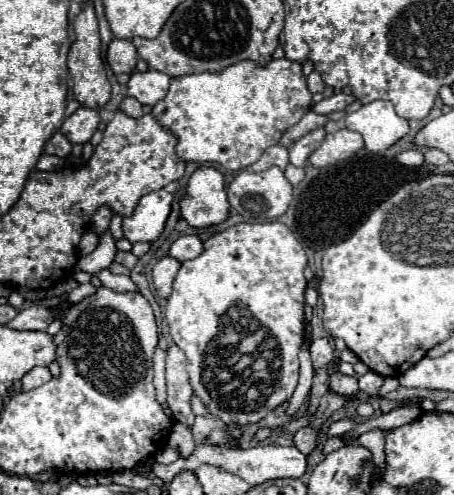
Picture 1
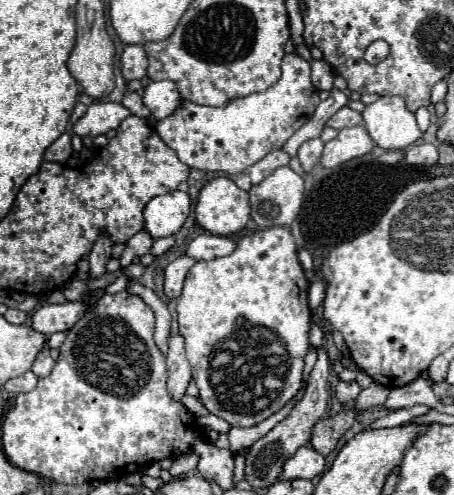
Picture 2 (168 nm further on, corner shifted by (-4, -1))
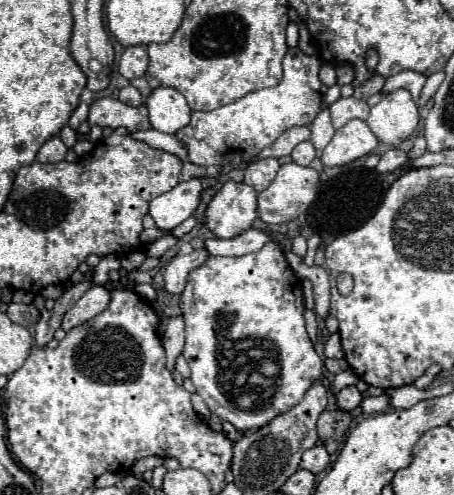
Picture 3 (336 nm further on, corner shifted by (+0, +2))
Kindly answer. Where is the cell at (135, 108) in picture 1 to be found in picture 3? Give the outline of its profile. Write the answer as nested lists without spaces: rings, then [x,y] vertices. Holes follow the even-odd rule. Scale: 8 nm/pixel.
[[[124,86],[124,88],[120,88],[120,92],[118,92],[118,100],[122,100],[122,102],[126,102],[126,104],[132,104],[132,106],[140,106],[140,104],[144,104],[144,98],[140,96],[140,92],[134,88],[134,86]]]

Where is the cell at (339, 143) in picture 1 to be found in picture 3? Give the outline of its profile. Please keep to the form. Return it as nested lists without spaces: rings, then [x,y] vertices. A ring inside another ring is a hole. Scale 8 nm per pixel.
[[[350,120],[338,128],[330,144],[322,152],[324,166],[344,166],[370,154],[378,146],[378,138],[372,134],[364,120]]]

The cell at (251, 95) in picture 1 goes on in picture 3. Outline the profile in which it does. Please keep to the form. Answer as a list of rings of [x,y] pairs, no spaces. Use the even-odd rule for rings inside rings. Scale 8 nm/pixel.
[[[290,48],[288,54],[284,56],[284,78],[278,86],[250,92],[248,96],[244,96],[232,104],[220,106],[212,112],[192,112],[192,122],[176,134],[188,146],[188,160],[198,166],[210,166],[210,164],[224,166],[224,164],[246,162],[252,156],[256,156],[258,152],[262,152],[266,146],[270,146],[282,132],[286,132],[294,126],[310,126],[312,120],[316,118],[316,114],[320,112],[320,104],[322,104],[322,94],[320,94],[322,82],[318,78],[320,64],[322,64],[322,60],[318,56],[308,56],[300,48]]]

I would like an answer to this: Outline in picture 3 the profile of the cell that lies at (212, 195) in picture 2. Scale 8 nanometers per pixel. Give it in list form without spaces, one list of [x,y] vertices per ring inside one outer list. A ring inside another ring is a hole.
[[[226,182],[206,210],[206,226],[216,238],[236,238],[252,228],[256,220],[258,192],[248,184]]]

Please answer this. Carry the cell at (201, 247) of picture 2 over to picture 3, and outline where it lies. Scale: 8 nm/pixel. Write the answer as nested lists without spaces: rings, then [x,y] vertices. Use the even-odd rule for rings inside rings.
[[[250,228],[248,232],[244,232],[236,238],[230,238],[230,240],[220,240],[220,238],[206,240],[206,250],[212,256],[244,256],[244,254],[260,250],[270,240],[272,240],[270,234]]]

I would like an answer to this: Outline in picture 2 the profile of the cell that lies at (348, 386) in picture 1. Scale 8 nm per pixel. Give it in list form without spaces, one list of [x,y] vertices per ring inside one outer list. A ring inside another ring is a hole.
[[[338,381],[338,385],[336,385],[336,397],[338,397],[340,403],[350,403],[350,401],[354,401],[360,391],[362,391],[362,389],[360,389],[360,385],[358,385],[356,381],[350,381],[350,383]]]

